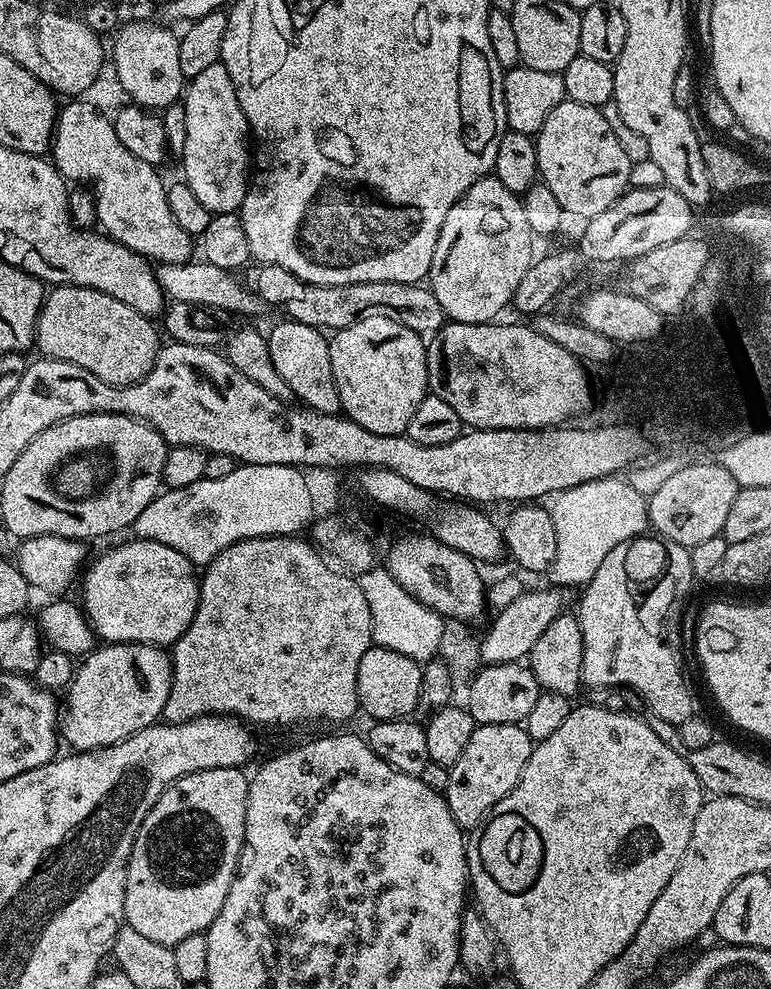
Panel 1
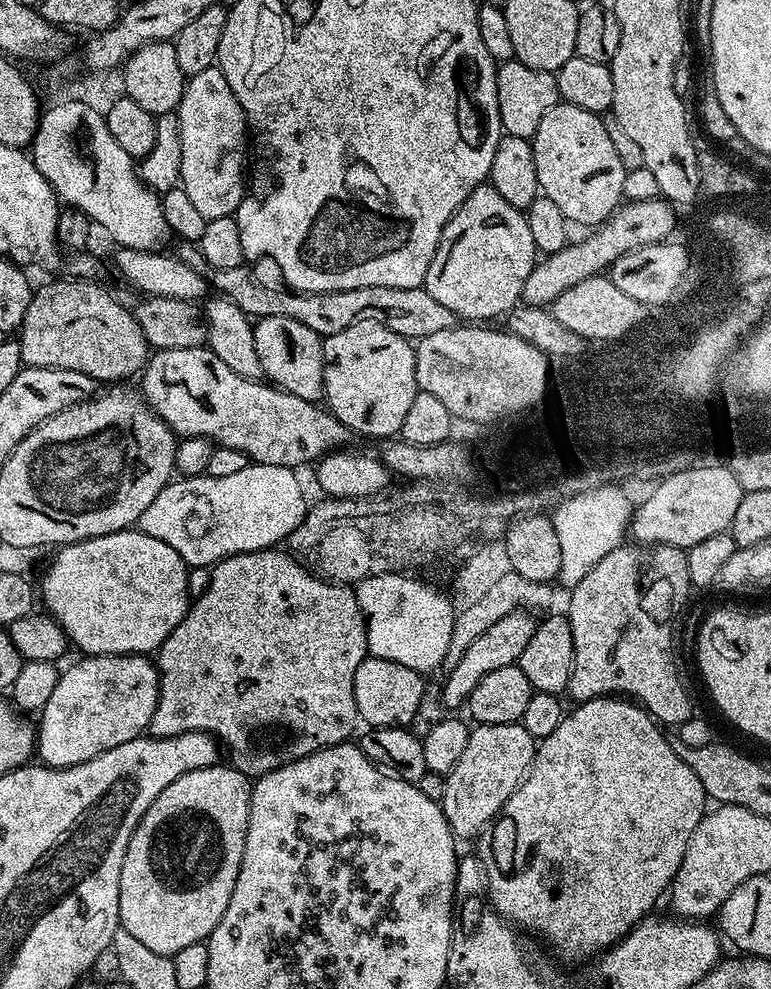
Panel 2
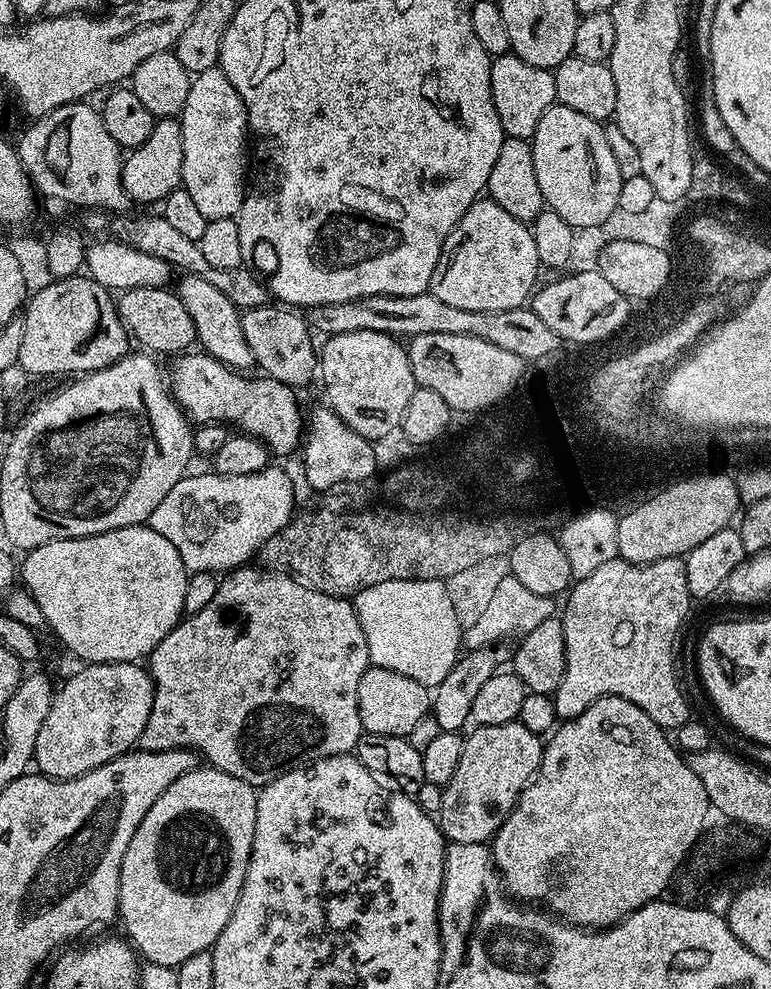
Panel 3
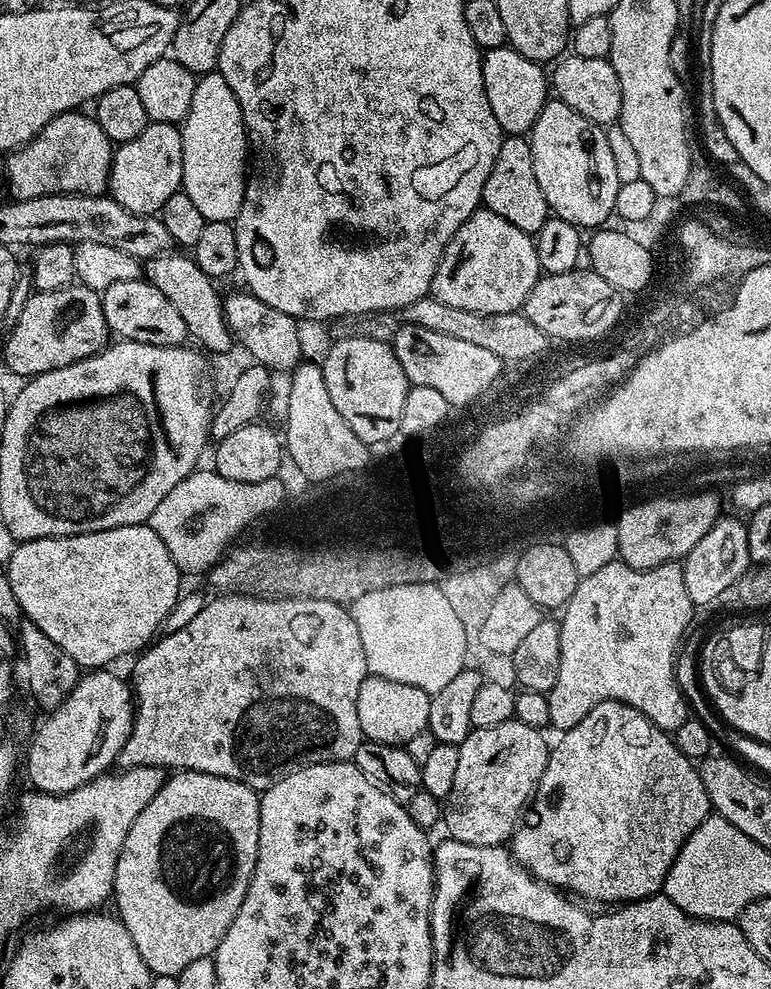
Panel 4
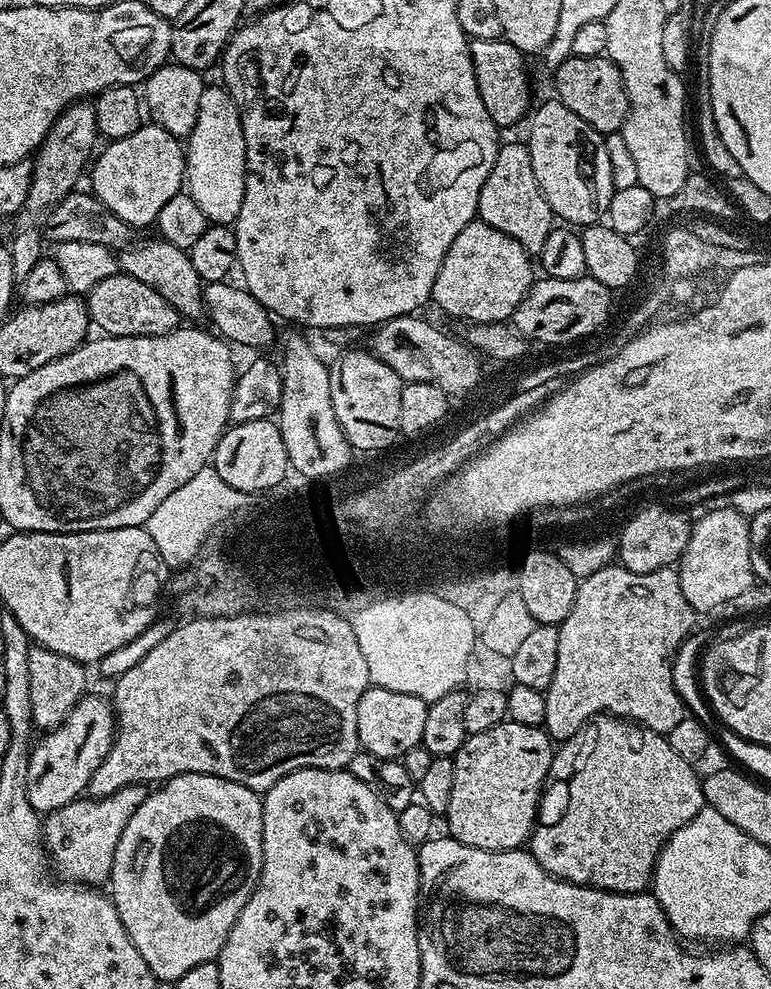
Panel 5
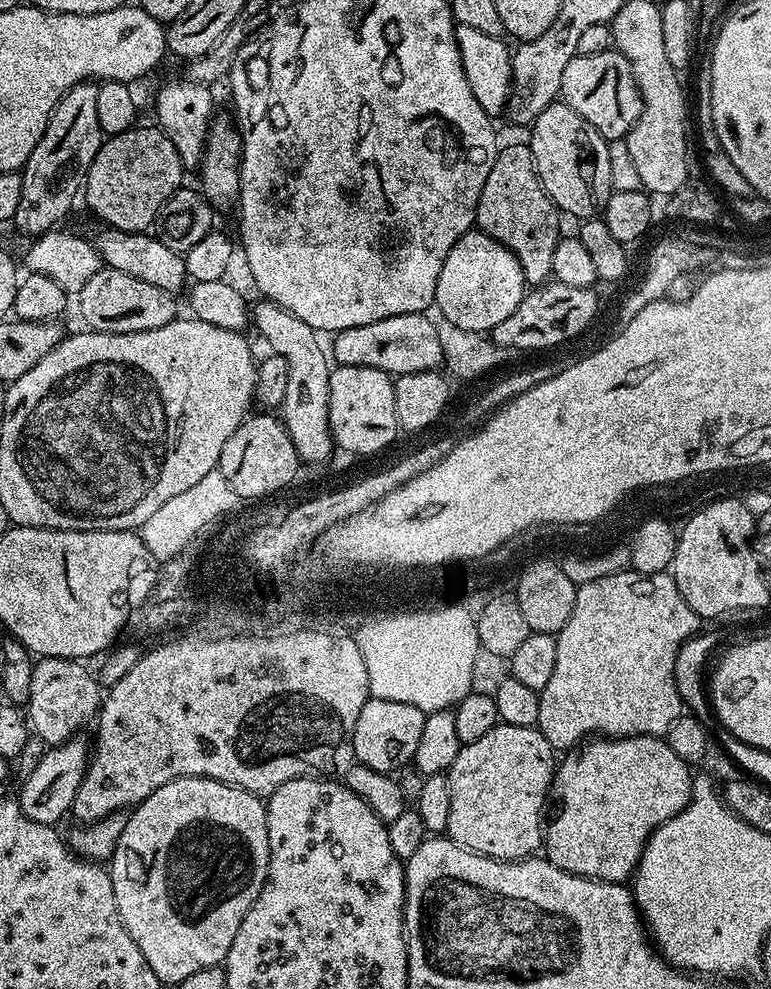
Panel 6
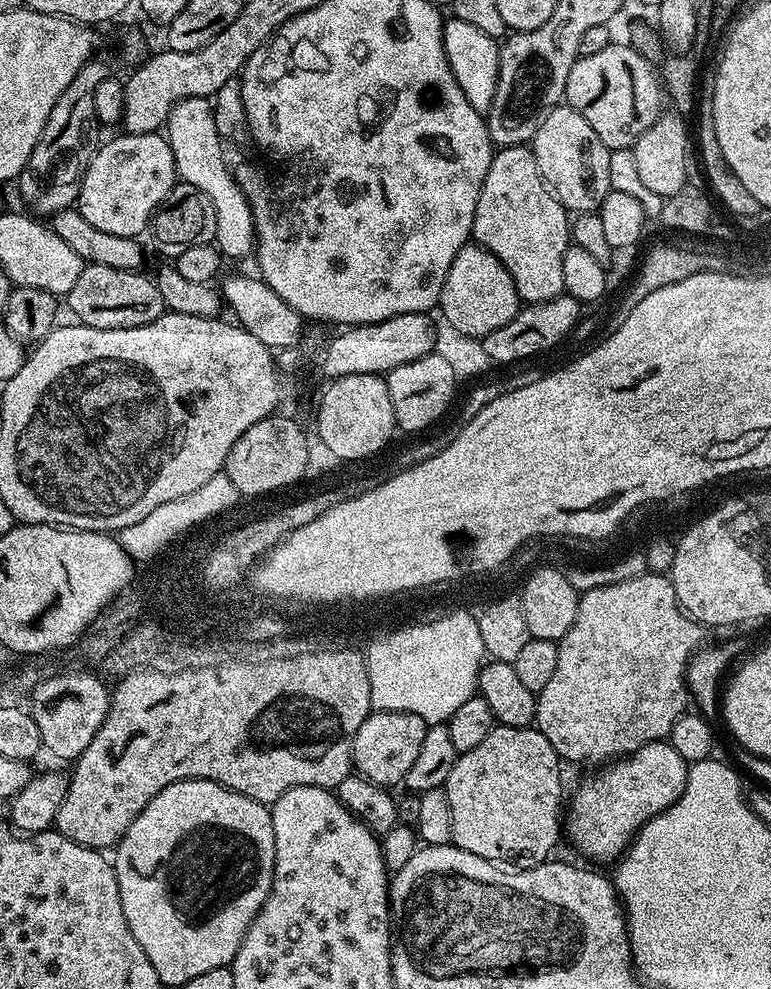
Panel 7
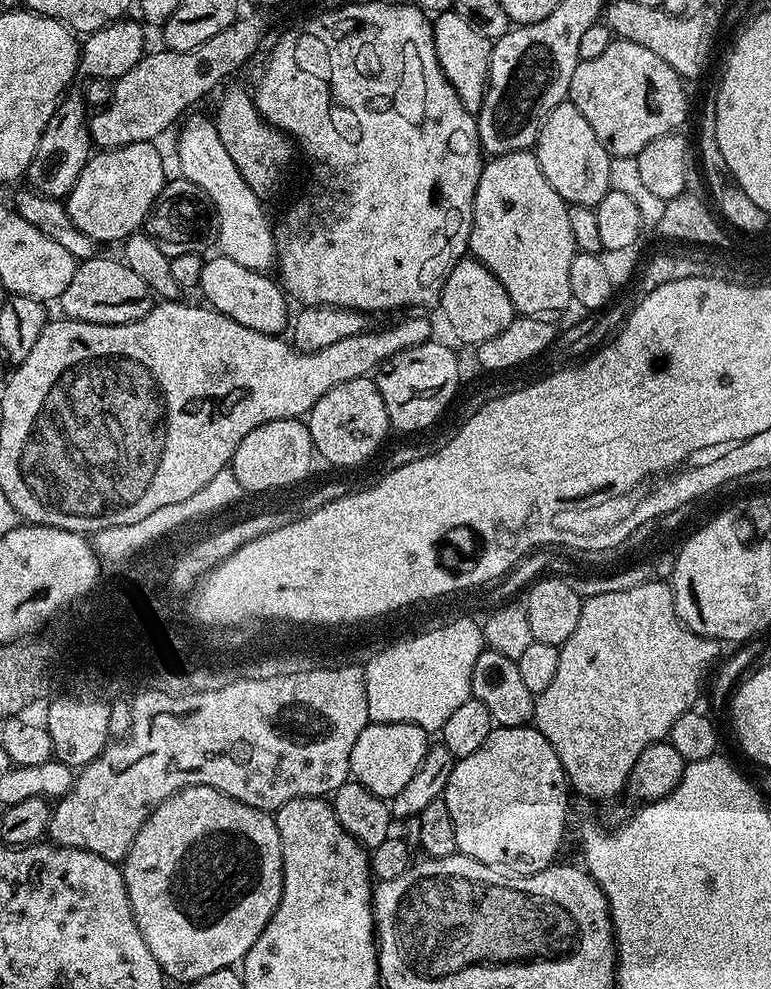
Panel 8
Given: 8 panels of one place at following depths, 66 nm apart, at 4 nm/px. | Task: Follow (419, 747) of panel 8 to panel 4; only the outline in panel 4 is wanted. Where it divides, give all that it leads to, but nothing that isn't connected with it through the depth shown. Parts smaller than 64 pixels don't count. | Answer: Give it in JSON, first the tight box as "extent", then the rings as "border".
{"extent":[358,674,431,746],"border":[[[369,674],[365,676],[358,690],[360,735],[365,740],[405,746],[410,742],[410,738],[427,727],[431,701],[431,695],[418,686]]]}

